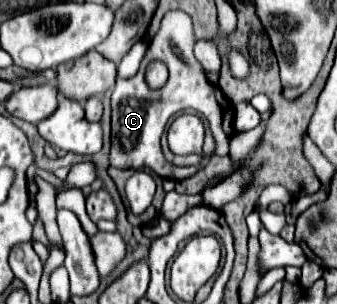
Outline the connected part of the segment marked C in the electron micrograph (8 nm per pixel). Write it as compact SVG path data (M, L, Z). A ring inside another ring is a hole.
M166 18L162 20L160 32L158 36L154 36L150 40L150 48L146 58L142 60L142 68L136 76L132 78L118 78L114 92L112 92L112 150L110 150L110 164L116 168L148 168L154 174L158 174L160 178L168 178L168 180L184 180L190 178L198 166L174 166L172 162L168 162L162 154L162 134L164 128L170 120L170 114L176 114L180 110L196 110L202 112L208 122L210 122L210 130L216 138L216 154L218 156L226 156L228 154L228 144L234 136L234 108L230 104L230 100L226 100L226 96L222 94L222 90L214 84L210 84L204 74L200 64L182 54L178 50L178 54L172 50L172 40L166 34ZM154 60L162 60L168 66L168 80L162 88L152 90L146 84L146 68L150 62Z

